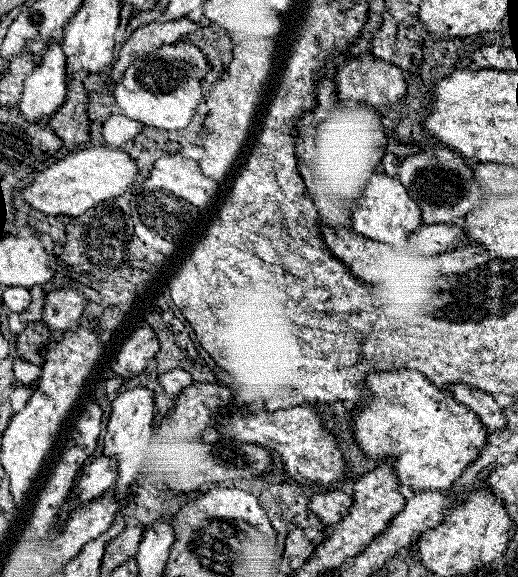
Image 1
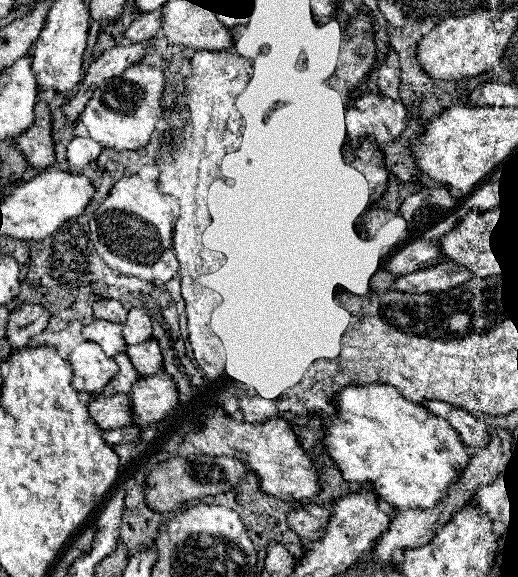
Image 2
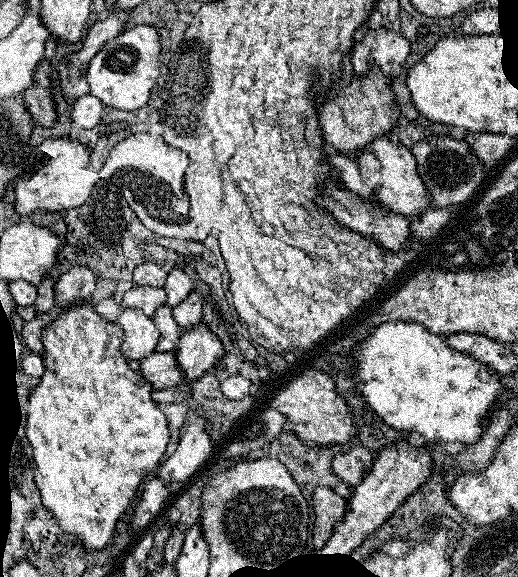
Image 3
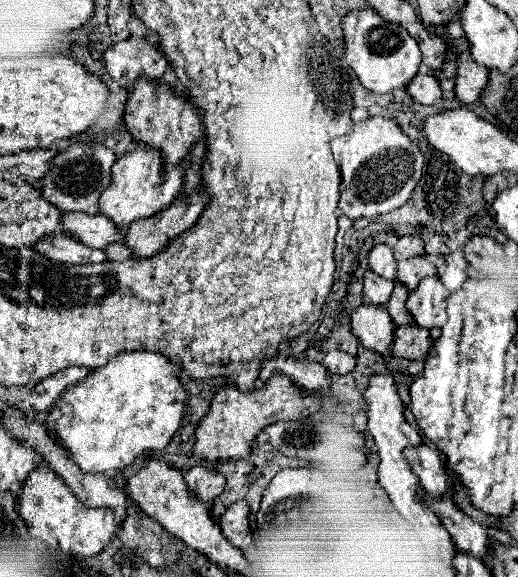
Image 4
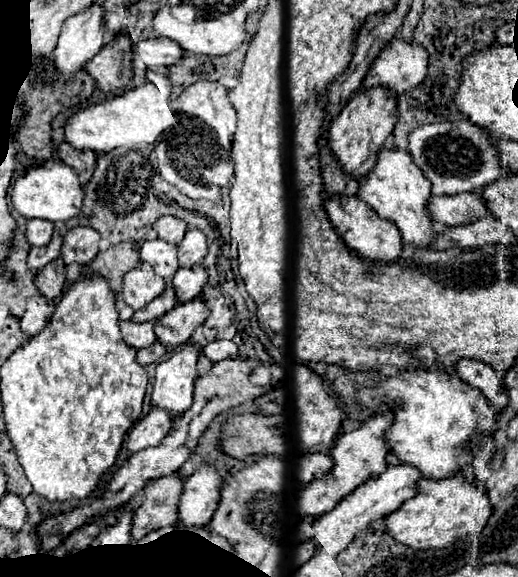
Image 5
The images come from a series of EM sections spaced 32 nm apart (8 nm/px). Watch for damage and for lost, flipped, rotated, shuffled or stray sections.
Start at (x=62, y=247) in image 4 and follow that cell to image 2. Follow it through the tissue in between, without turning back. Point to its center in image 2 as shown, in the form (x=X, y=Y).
(x=446, y=276)

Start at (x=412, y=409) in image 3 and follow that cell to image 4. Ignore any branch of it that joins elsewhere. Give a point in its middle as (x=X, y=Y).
(x=129, y=407)

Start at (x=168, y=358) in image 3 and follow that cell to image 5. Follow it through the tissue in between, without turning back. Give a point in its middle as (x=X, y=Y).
(x=139, y=336)

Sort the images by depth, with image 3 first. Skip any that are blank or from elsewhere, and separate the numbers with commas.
3, 4, 2, 1, 5

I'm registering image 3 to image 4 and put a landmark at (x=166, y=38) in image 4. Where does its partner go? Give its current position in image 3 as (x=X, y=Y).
(x=347, y=37)

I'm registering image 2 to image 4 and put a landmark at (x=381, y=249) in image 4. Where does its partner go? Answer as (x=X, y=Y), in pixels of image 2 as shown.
(x=136, y=313)

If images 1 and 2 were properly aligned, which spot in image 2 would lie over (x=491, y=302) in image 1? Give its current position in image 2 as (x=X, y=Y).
(x=473, y=319)

